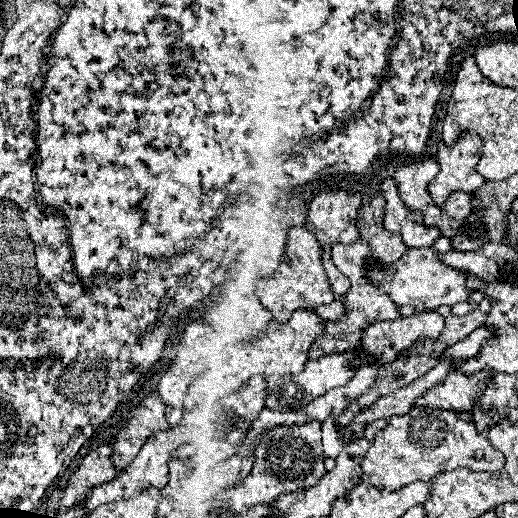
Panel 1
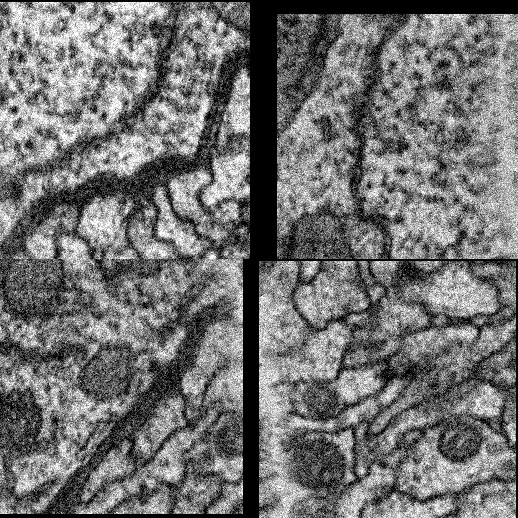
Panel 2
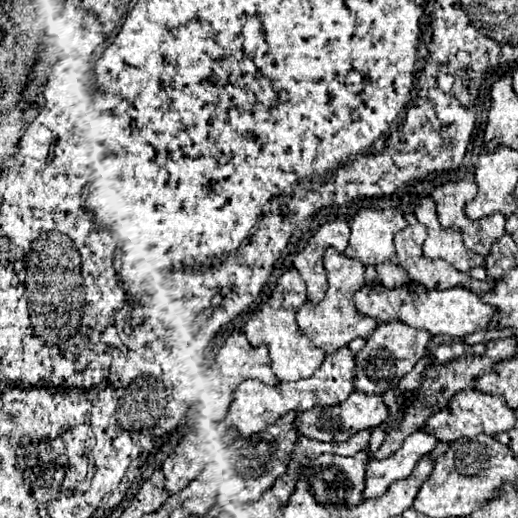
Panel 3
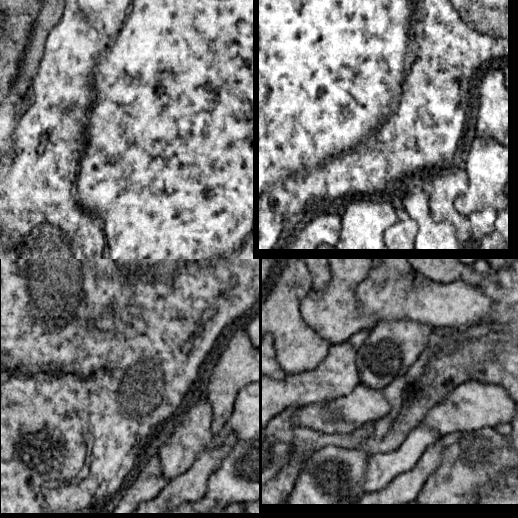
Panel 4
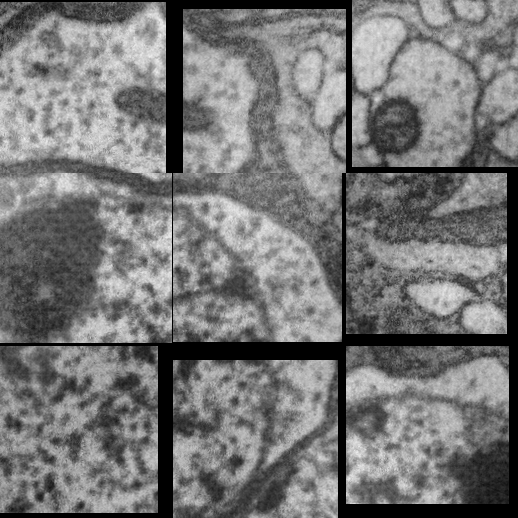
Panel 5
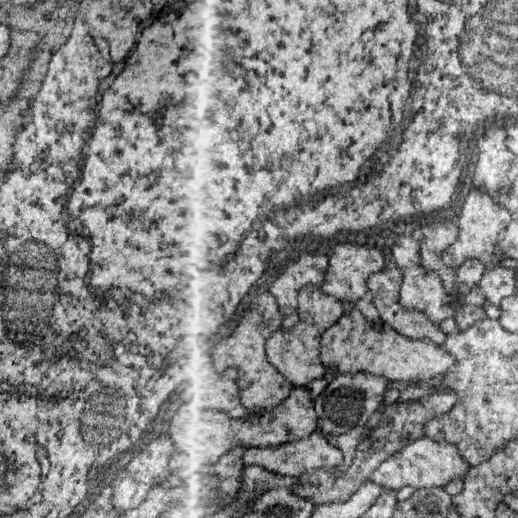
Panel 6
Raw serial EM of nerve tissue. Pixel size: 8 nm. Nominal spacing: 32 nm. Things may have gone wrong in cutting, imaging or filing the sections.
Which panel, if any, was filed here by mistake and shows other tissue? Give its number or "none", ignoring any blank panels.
5

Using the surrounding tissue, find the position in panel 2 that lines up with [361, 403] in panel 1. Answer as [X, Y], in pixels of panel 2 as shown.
[394, 412]

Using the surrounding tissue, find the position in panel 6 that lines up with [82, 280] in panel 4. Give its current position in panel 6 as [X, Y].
[54, 306]

